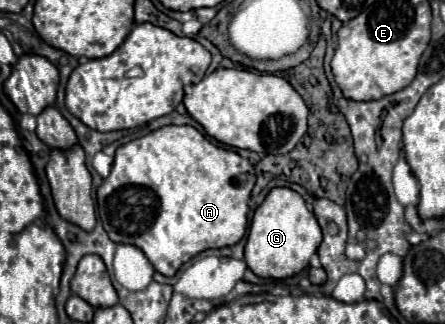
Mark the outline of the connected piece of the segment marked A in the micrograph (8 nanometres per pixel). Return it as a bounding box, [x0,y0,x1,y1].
[97,125,255,275]

